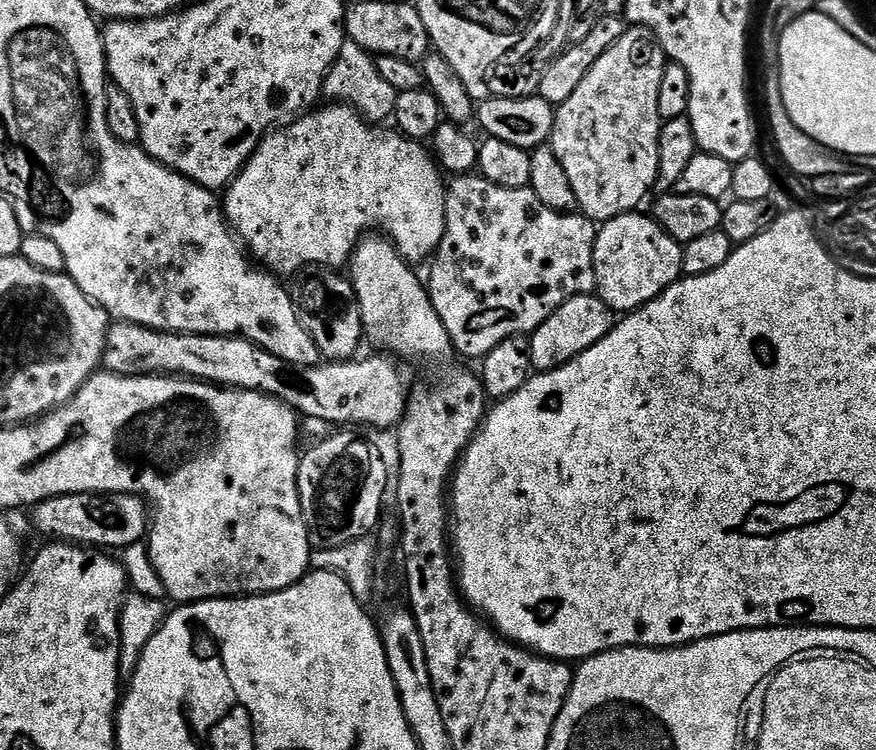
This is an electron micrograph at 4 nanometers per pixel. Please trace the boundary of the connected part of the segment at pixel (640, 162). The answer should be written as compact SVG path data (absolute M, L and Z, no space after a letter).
M629 27L590 66L590 74L582 78L578 90L566 98L555 109L556 117L550 137L552 152L562 162L566 178L570 178L570 190L574 190L576 207L593 222L613 220L616 216L627 216L641 206L651 193L658 178L658 138L662 123L658 114L658 89L662 82L662 70L666 57L656 36L648 28Z

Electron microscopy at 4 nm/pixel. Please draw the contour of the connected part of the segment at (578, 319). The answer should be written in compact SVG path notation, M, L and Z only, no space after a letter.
M589 294L570 298L562 306L558 306L554 314L550 314L546 322L542 322L542 326L538 326L536 331L531 333L528 345L533 369L537 373L553 372L554 369L569 364L571 360L579 358L583 352L590 350L590 346L598 343L613 327L614 313L599 295Z

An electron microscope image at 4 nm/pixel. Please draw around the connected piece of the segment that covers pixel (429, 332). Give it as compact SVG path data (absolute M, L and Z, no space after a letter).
M368 234L357 244L350 257L350 279L354 289L354 303L360 309L367 339L377 344L377 349L393 357L409 356L412 360L436 360L443 352L453 351L450 334L442 326L442 318L434 310L432 300L423 279L415 276L413 265L400 256L400 251L392 245L391 240L383 234Z

